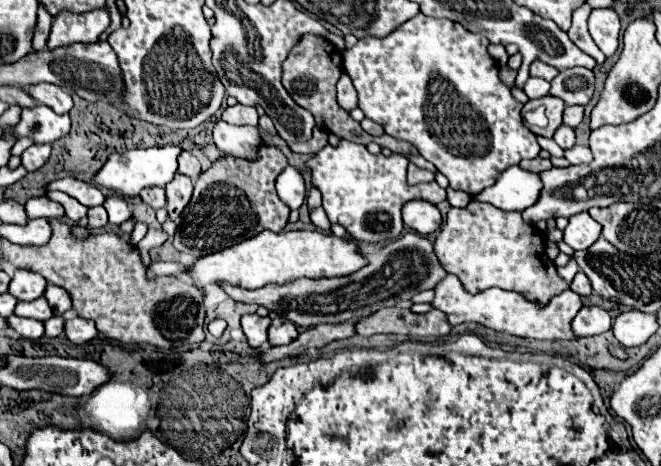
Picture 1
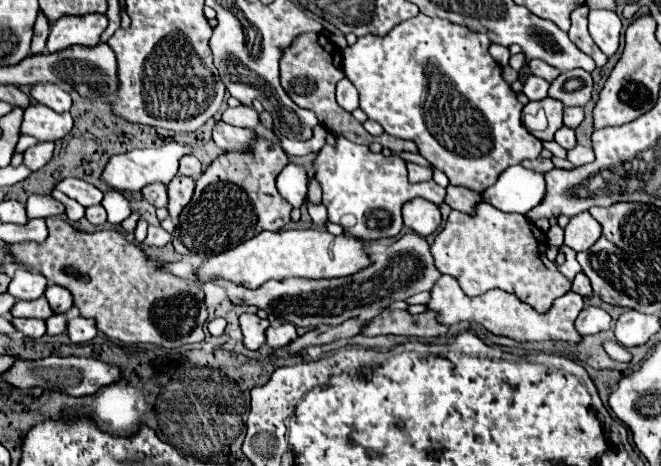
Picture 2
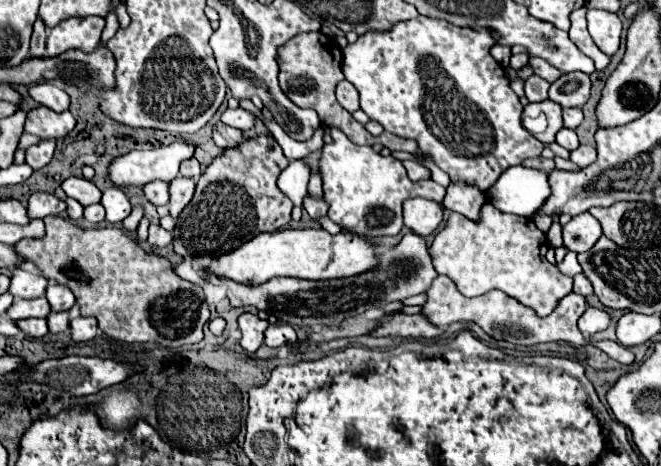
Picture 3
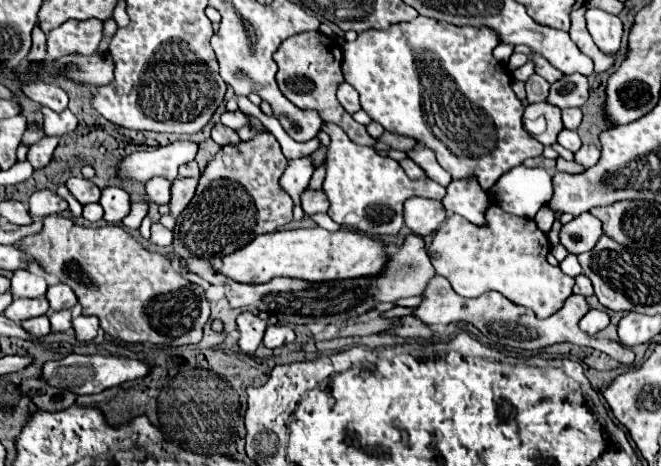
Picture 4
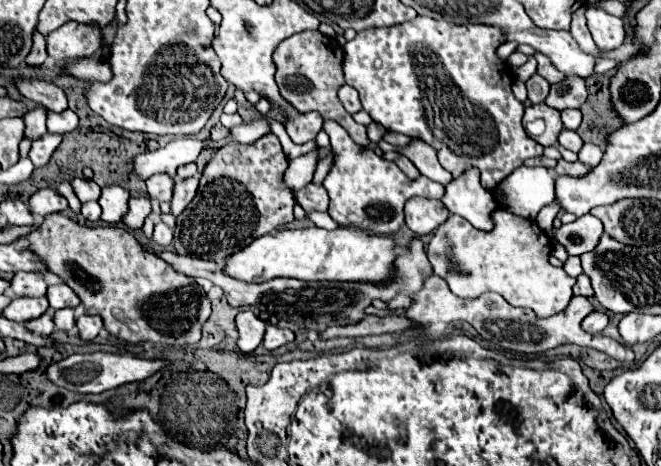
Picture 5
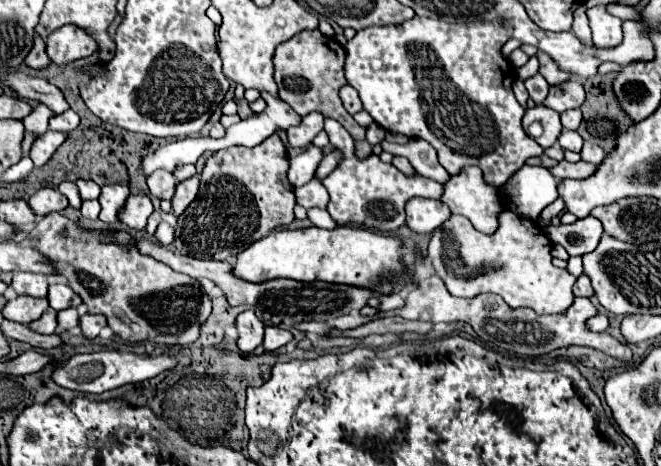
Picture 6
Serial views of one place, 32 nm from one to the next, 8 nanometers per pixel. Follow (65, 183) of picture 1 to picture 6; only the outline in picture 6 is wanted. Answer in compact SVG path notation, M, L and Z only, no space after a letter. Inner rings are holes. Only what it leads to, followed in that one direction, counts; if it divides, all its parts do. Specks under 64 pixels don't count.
M76 180L76 186L82 200L94 200L100 196L100 186L96 186L92 180Z

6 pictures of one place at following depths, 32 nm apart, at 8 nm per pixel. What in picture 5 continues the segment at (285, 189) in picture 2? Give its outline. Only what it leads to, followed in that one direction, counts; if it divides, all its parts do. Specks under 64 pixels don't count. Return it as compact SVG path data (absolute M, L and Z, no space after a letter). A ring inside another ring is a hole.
M316 150L310 152L310 154L304 154L300 158L290 160L290 166L288 166L286 174L284 174L286 188L290 188L290 192L296 196L296 192L300 188L310 184L314 170L316 170Z

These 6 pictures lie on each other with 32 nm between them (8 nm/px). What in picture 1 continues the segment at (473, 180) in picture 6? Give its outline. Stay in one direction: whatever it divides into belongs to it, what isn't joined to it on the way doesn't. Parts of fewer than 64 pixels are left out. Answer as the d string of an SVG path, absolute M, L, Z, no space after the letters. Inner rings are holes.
M448 188L448 202L450 202L452 206L462 208L462 206L466 206L466 204L468 204L468 200L470 200L470 194L460 192L460 190L452 190L452 188Z

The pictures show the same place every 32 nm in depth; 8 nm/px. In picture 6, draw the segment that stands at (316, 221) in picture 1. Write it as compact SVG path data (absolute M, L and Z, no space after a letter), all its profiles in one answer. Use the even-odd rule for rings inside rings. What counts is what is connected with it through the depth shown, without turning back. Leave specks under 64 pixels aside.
M316 178L294 192L296 192L296 202L300 206L304 206L306 210L310 210L310 208L322 208L324 210L328 206L328 192L322 186L322 182L318 182Z

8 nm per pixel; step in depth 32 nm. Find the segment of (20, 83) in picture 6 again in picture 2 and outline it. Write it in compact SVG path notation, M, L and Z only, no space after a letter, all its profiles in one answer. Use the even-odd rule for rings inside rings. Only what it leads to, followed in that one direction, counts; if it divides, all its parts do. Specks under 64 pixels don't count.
M34 84L34 86L30 88L30 96L32 96L36 102L40 102L40 104L52 108L54 112L68 112L70 106L72 106L70 94L64 92L64 90L62 90L60 86L56 86L56 84Z

